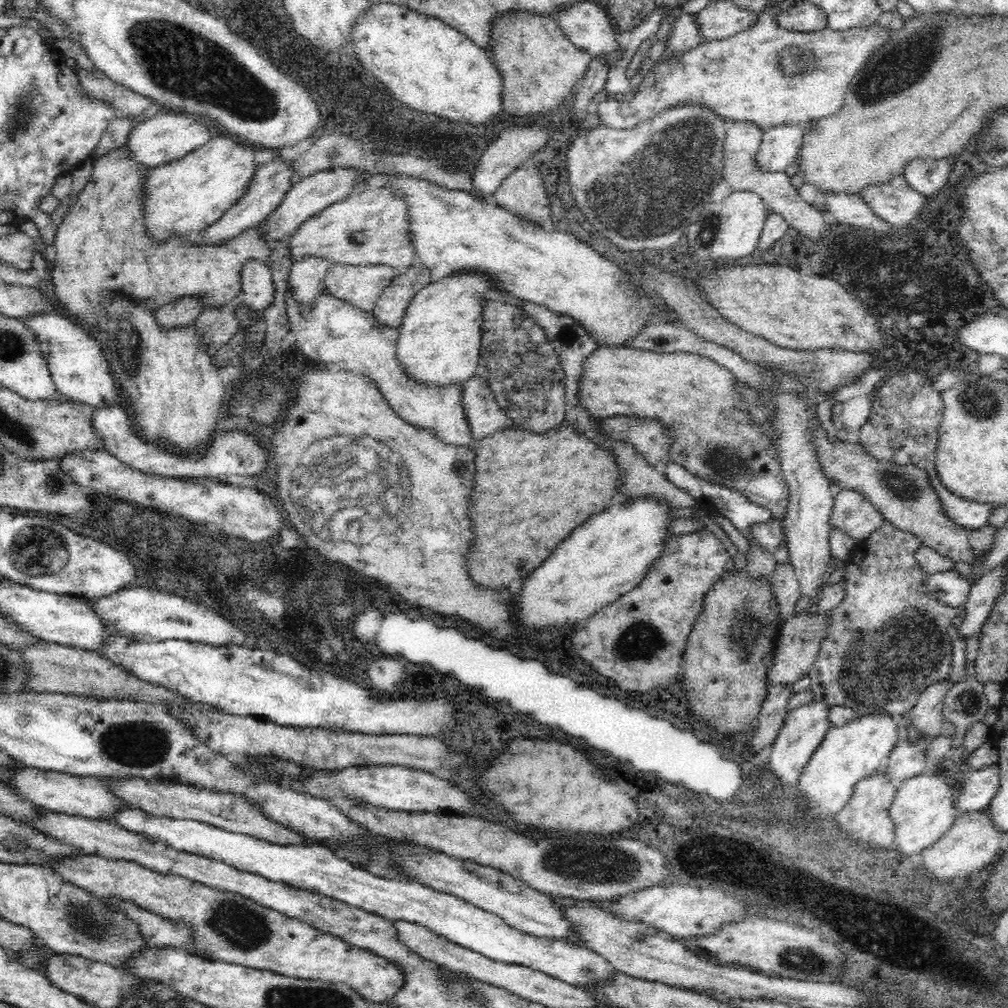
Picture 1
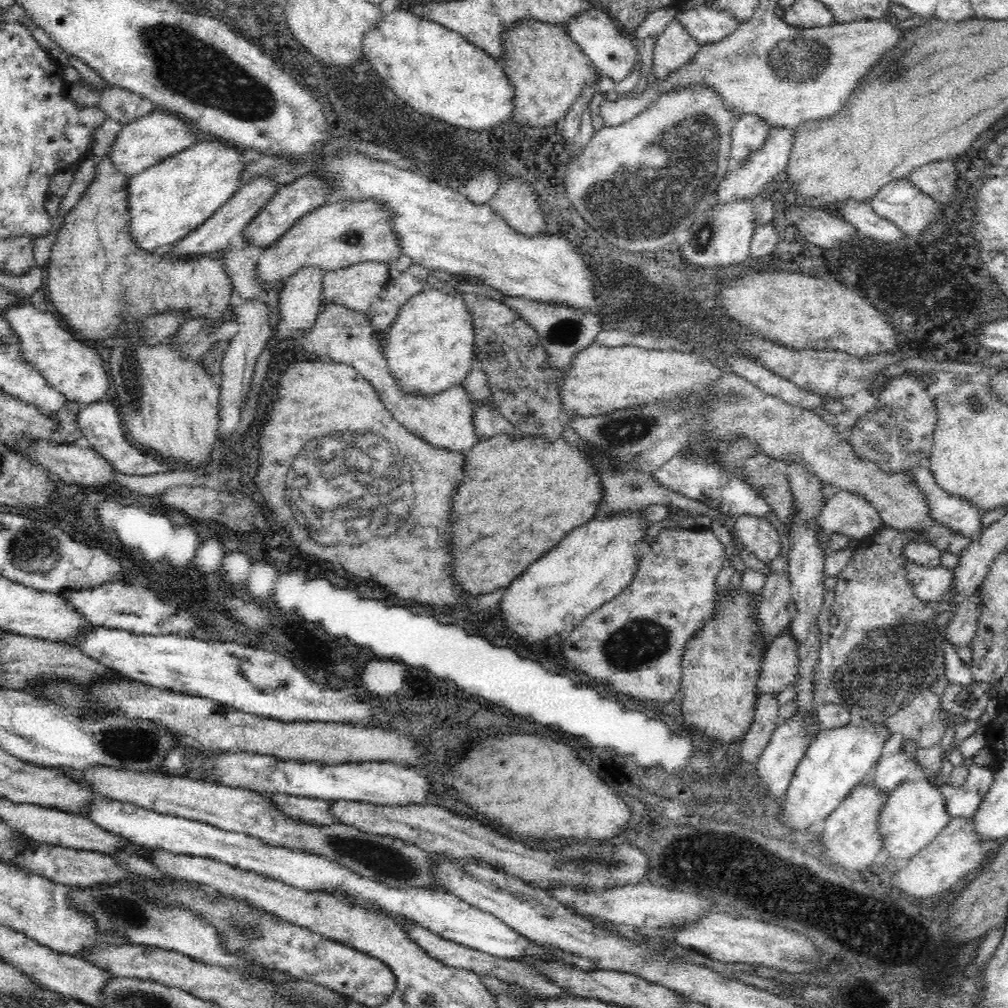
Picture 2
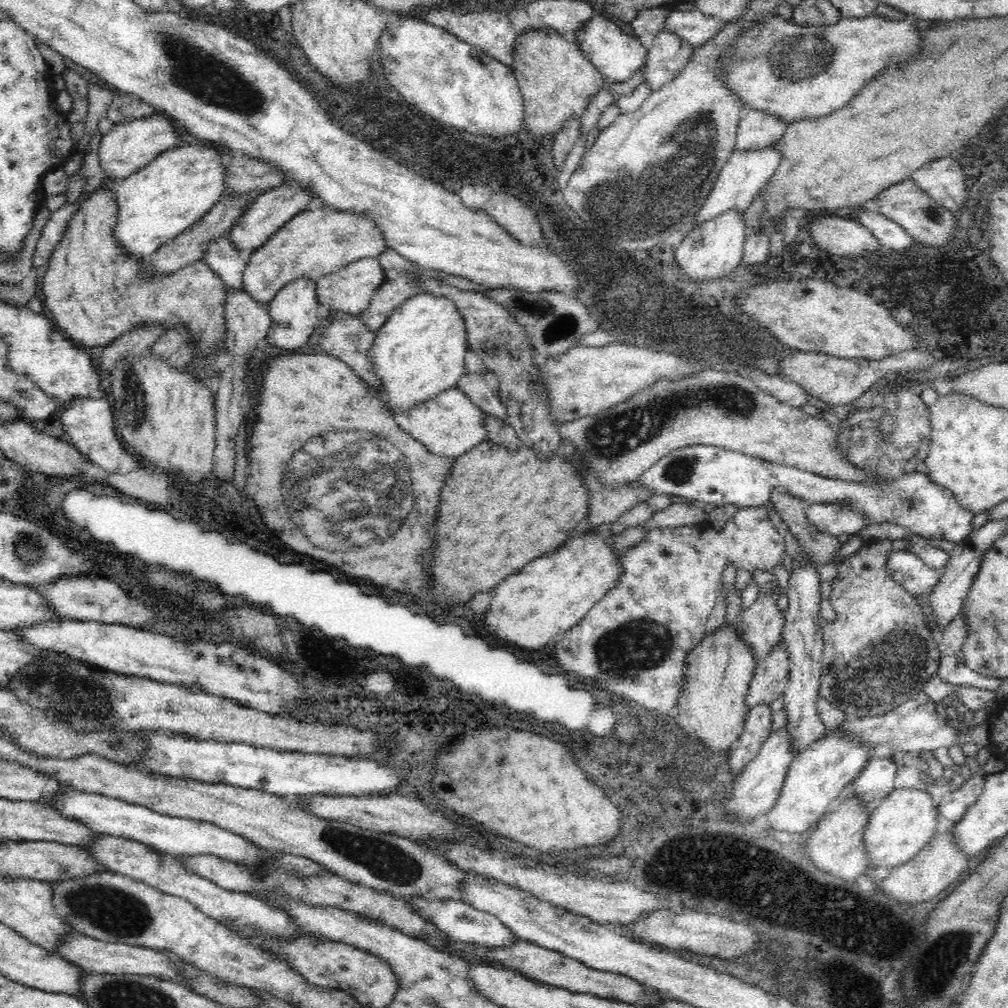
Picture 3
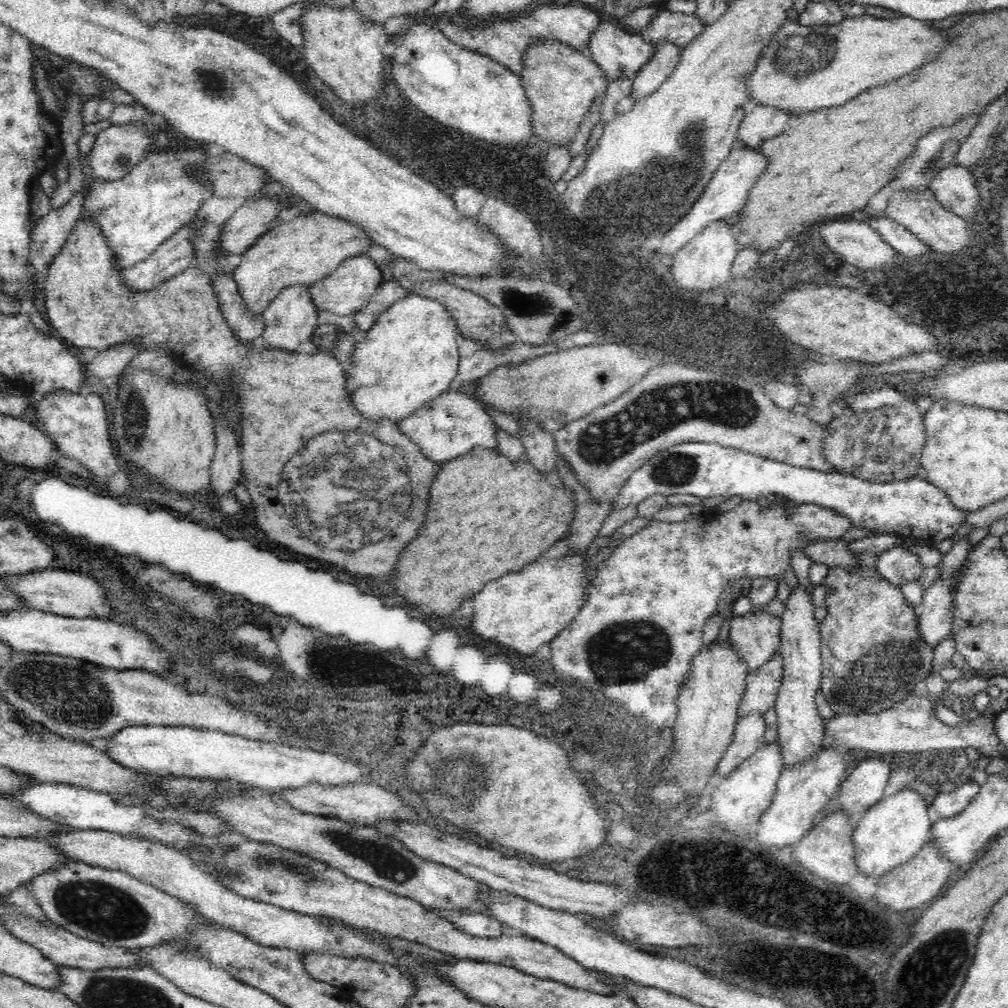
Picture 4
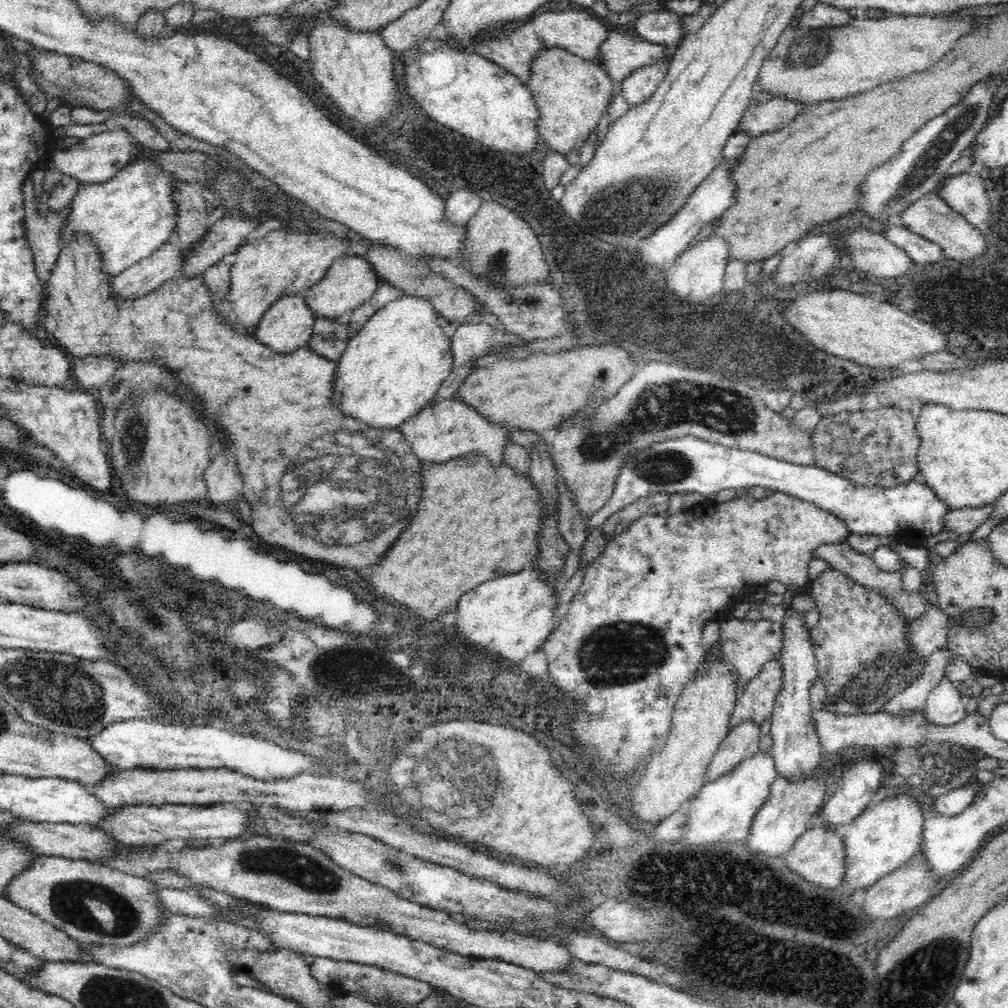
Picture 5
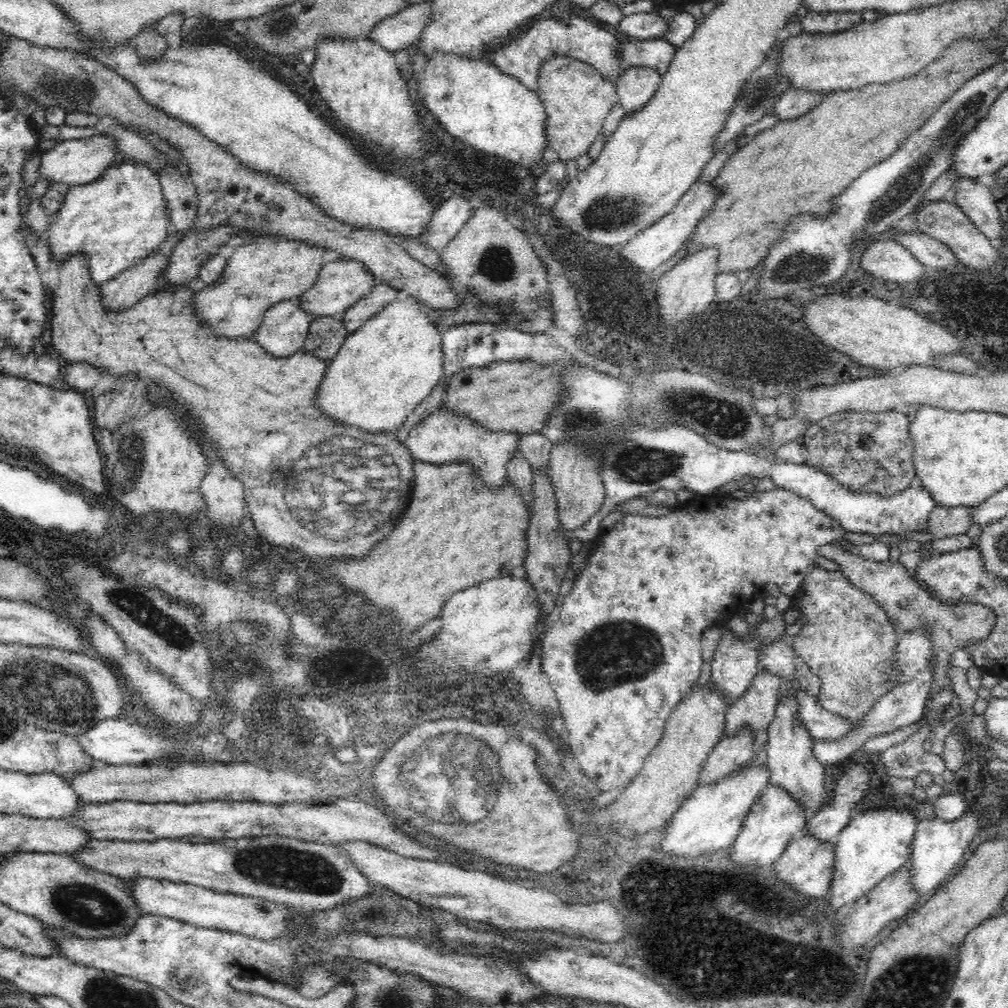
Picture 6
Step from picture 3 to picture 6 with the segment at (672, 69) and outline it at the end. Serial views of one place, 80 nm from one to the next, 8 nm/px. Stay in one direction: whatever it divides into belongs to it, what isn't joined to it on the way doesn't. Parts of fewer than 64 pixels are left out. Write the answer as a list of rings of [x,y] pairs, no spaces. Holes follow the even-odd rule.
[[[632,66],[622,73],[615,87],[624,117],[644,110],[656,93],[662,77],[656,70],[647,67]]]

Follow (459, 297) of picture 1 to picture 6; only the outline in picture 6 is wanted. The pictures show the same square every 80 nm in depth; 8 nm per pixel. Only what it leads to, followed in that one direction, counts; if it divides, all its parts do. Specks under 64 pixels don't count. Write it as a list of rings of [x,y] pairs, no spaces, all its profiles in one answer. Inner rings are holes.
[[[406,299],[402,301],[392,301],[384,310],[381,310],[378,314],[375,314],[372,318],[369,318],[358,329],[349,333],[344,339],[340,350],[336,352],[334,358],[327,360],[326,372],[324,372],[324,378],[322,382],[318,384],[318,392],[316,392],[316,398],[314,403],[316,407],[328,415],[330,419],[336,421],[336,423],[342,423],[342,425],[356,427],[366,433],[396,433],[398,428],[402,426],[402,423],[410,416],[411,412],[414,412],[414,408],[426,398],[430,396],[430,392],[434,390],[434,386],[440,382],[444,377],[444,371],[442,371],[442,338],[441,333],[432,325],[432,319],[426,315],[427,307],[421,304],[417,299]]]

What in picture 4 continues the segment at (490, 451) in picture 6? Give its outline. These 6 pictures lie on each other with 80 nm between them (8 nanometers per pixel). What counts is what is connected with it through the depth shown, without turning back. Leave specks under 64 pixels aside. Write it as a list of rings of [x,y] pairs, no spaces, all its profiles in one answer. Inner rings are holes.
[[[463,390],[440,394],[410,416],[403,418],[397,425],[420,447],[424,457],[437,463],[468,454],[475,446],[482,446],[490,451],[496,451],[498,446],[496,423],[492,421],[492,417],[484,410],[482,404],[466,395]]]

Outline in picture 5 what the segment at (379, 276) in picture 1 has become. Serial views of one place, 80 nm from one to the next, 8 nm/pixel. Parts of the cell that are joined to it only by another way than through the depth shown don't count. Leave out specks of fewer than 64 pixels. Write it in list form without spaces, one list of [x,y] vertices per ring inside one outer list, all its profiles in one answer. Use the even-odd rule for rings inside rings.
[[[342,256],[328,266],[320,282],[304,291],[304,301],[316,316],[338,318],[345,312],[355,310],[366,298],[370,298],[381,284],[382,280],[368,261],[358,256]]]

